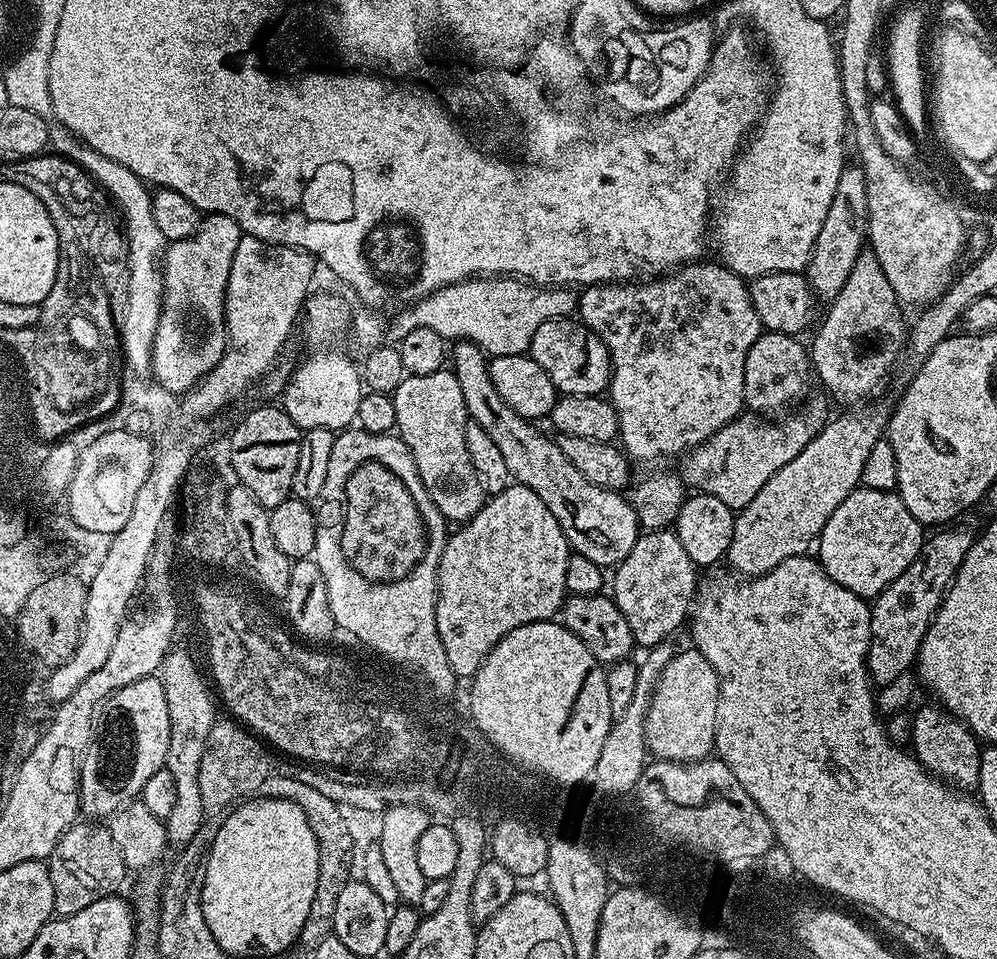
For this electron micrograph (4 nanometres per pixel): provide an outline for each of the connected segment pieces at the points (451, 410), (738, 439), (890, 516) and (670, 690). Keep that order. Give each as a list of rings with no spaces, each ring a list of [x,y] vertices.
[[[441,370],[421,376],[405,375],[402,386],[398,386],[391,398],[395,431],[410,450],[422,486],[426,486],[434,506],[438,506],[448,522],[474,518],[485,502],[486,493],[474,470],[474,462],[470,462],[470,450],[466,450],[466,426],[470,417],[456,373]]]
[[[810,400],[799,409],[801,412],[797,416],[782,421],[777,428],[772,424],[756,424],[757,417],[752,414],[737,416],[683,457],[684,465],[678,469],[680,479],[689,489],[718,498],[718,502],[726,502],[728,508],[746,507],[754,494],[758,494],[758,490],[762,490],[786,462],[793,460],[814,439],[829,419],[829,401]]]
[[[861,486],[844,499],[842,506],[838,506],[834,514],[830,514],[830,522],[826,522],[826,526],[820,531],[818,559],[826,574],[834,582],[838,582],[838,586],[865,598],[874,598],[879,592],[886,590],[886,586],[890,586],[890,582],[894,582],[894,578],[898,578],[898,574],[902,574],[906,566],[914,562],[914,558],[918,558],[925,539],[925,525],[920,524],[918,518],[910,514],[910,510],[906,510],[906,502],[902,502],[899,494]]]
[[[695,650],[677,651],[652,689],[652,701],[644,719],[649,753],[657,761],[691,762],[713,755],[718,714],[718,674]]]

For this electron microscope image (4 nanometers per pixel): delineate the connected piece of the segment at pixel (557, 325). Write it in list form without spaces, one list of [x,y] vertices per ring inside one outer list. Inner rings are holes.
[[[576,318],[542,322],[542,326],[538,326],[538,330],[534,330],[530,355],[534,362],[538,362],[538,366],[542,366],[542,370],[546,370],[546,374],[550,376],[550,382],[554,382],[560,396],[601,395],[607,389],[612,377],[612,359],[602,342],[602,338],[598,338]]]

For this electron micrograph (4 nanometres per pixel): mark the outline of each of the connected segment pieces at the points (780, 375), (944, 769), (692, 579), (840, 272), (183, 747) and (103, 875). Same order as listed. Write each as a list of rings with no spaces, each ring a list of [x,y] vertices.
[[[761,331],[750,348],[750,354],[746,354],[744,367],[744,408],[749,413],[780,412],[791,404],[799,405],[805,399],[808,376],[810,380],[810,352],[800,342],[797,337],[781,332]]]
[[[932,704],[918,709],[912,716],[911,751],[917,762],[937,780],[942,780],[957,790],[975,789],[978,785],[981,741],[976,739],[976,735],[963,720],[959,720],[945,708]]]
[[[648,530],[641,534],[638,539],[634,542],[634,550],[630,550],[630,554],[626,554],[626,558],[622,563],[616,565],[614,569],[614,575],[616,577],[611,577],[610,588],[612,584],[612,592],[610,591],[611,599],[615,600],[618,610],[622,610],[622,618],[626,618],[626,622],[630,625],[630,634],[632,635],[633,641],[637,645],[641,644],[641,649],[647,650],[653,648],[655,644],[665,643],[669,639],[668,635],[679,626],[680,623],[687,621],[690,616],[690,609],[696,599],[696,593],[698,591],[698,579],[696,580],[696,575],[698,575],[698,569],[694,561],[690,558],[690,554],[686,554],[686,549],[682,547],[682,542],[678,542],[675,531],[672,530]]]
[[[852,162],[844,167],[838,178],[834,202],[830,202],[830,210],[826,210],[826,222],[822,222],[822,230],[818,230],[812,256],[808,259],[808,285],[819,299],[821,296],[824,302],[831,302],[840,293],[842,286],[846,286],[846,278],[850,278],[850,270],[854,270],[854,262],[858,262],[858,254],[865,249],[867,238],[866,174],[859,163]]]
[[[168,651],[158,673],[159,680],[164,683],[166,706],[170,710],[170,746],[166,766],[174,776],[174,786],[178,789],[178,802],[174,802],[174,810],[170,810],[166,821],[168,839],[173,845],[188,844],[192,839],[195,841],[206,819],[202,794],[198,790],[198,766],[202,762],[212,724],[218,719],[218,712],[212,705],[213,693],[209,681],[200,677],[199,670],[192,665],[186,653],[176,651]]]
[[[77,822],[67,828],[62,838],[54,846],[46,863],[50,882],[54,882],[55,915],[73,916],[78,910],[86,910],[94,902],[119,893],[120,883],[124,880],[126,869],[110,830],[100,822]]]

